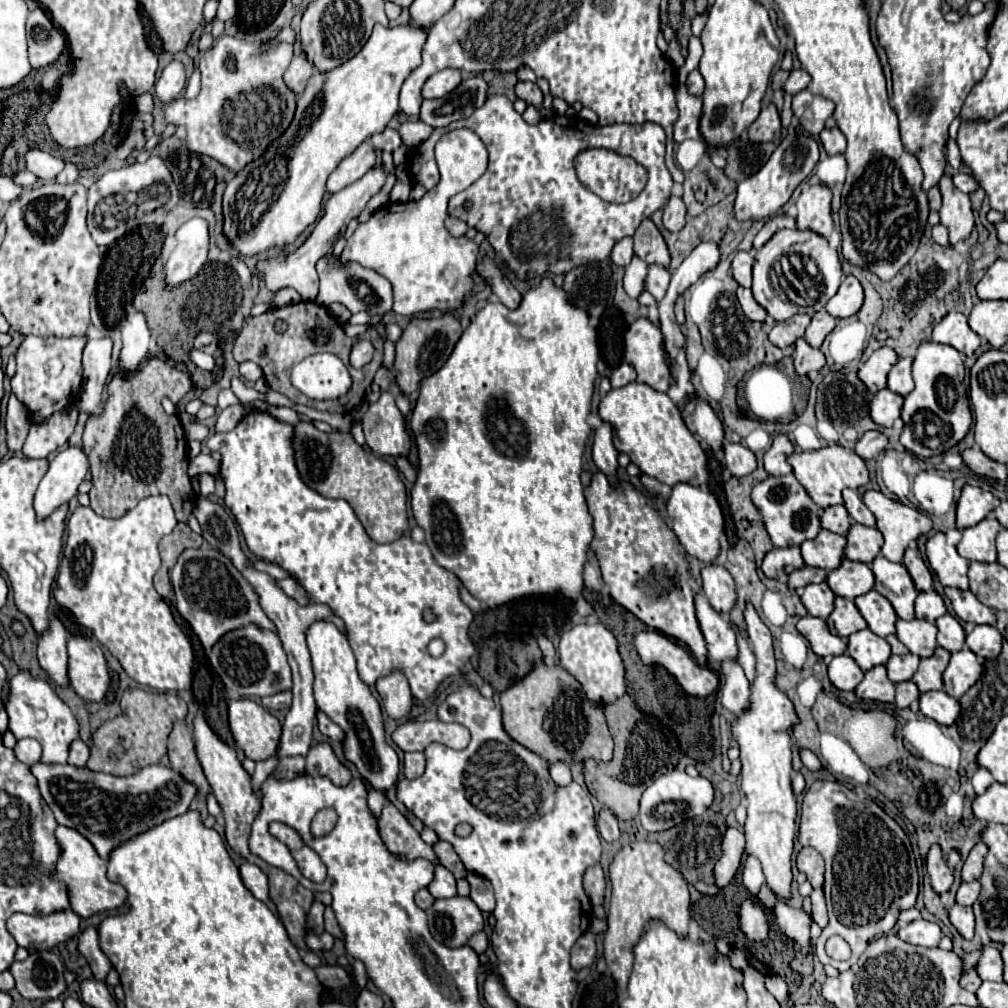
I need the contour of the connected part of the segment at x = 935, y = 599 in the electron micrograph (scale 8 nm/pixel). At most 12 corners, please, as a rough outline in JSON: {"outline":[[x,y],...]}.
{"outline":[[936,590],[918,594],[916,618],[936,622],[946,614]]}

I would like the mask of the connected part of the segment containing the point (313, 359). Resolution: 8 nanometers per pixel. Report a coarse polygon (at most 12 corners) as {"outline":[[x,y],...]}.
{"outline":[[334,354],[292,368],[292,385],[314,400],[344,396],[352,378]]}

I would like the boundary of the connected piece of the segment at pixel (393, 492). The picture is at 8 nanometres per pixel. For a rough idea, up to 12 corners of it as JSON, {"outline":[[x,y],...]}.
{"outline":[[296,424],[302,480],[346,500],[366,534],[408,530],[392,464],[346,432]]}

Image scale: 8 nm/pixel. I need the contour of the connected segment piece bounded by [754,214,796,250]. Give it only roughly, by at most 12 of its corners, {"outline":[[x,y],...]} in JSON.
{"outline":[[788,214],[770,218],[754,238],[754,248],[764,246],[778,230],[796,228]]}

